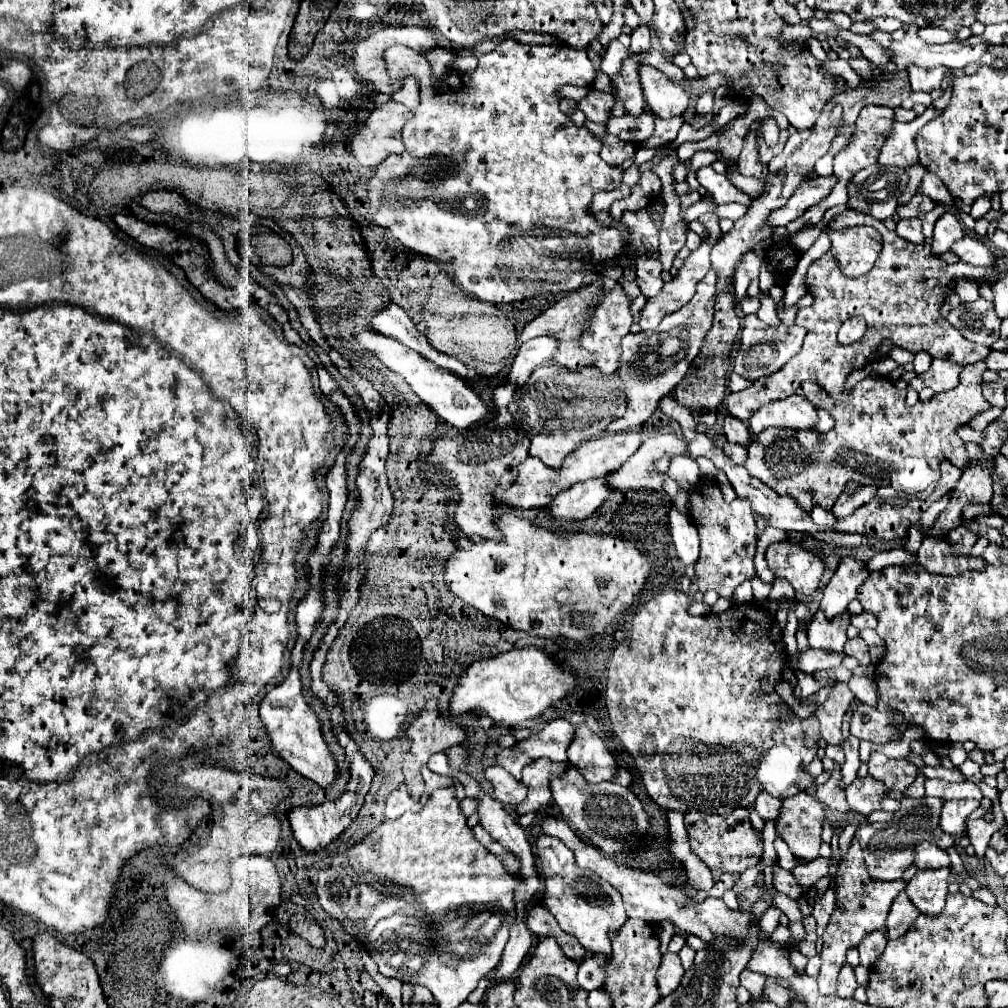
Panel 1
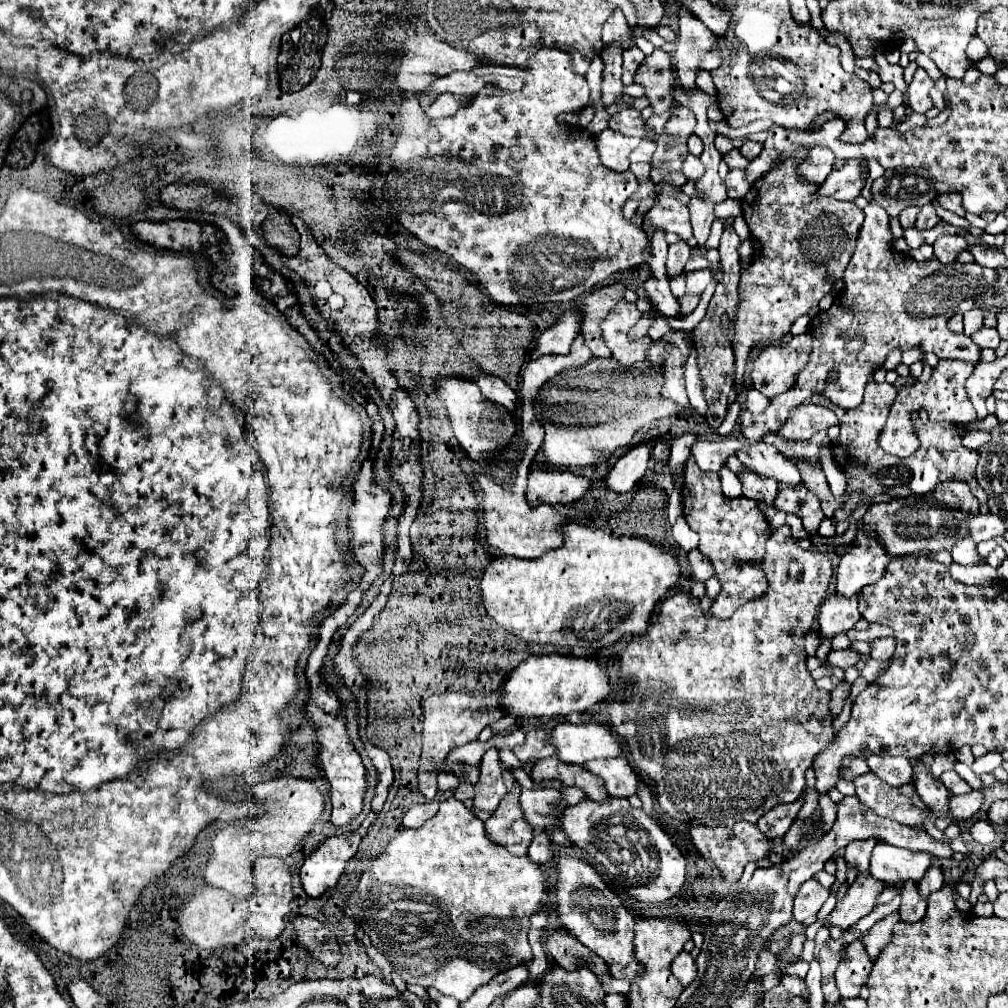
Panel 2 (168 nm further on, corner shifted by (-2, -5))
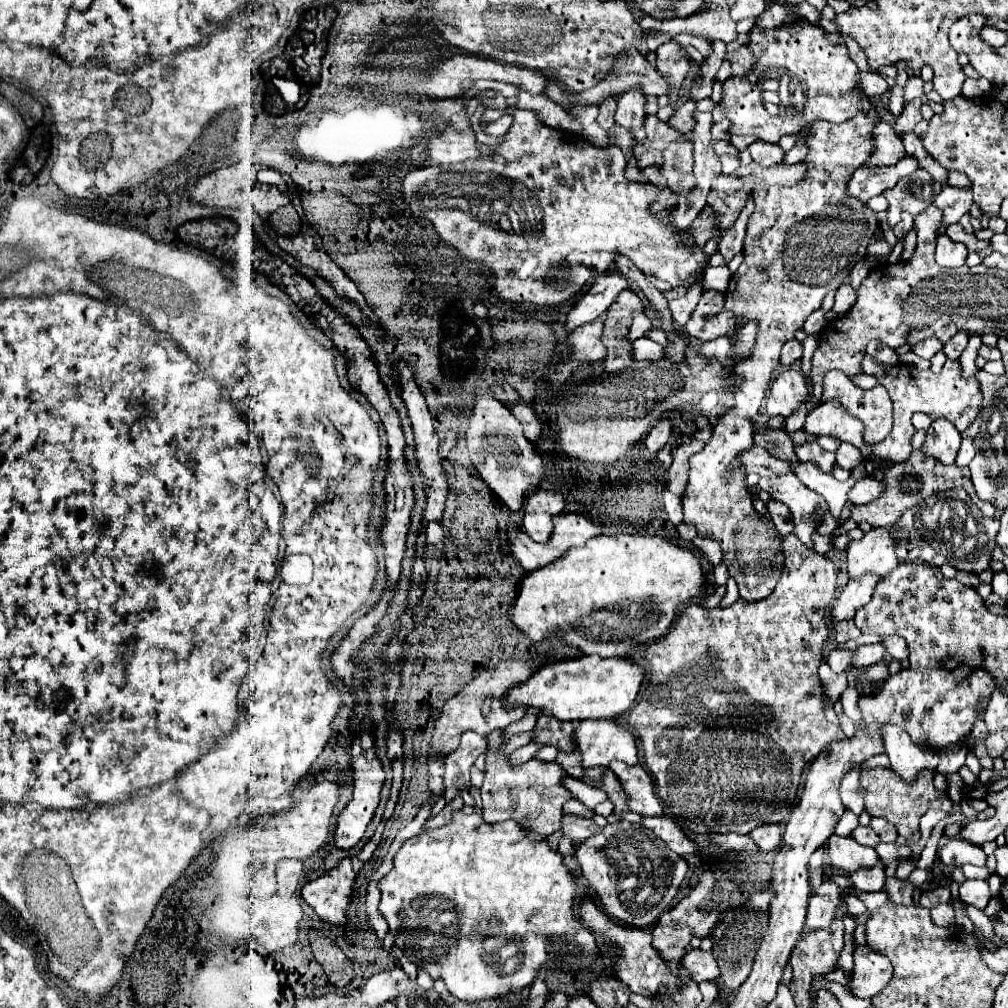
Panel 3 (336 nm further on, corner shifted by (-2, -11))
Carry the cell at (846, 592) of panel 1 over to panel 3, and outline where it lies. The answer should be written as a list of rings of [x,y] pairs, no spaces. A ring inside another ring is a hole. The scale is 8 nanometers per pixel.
[[[893,524],[889,528],[871,528],[861,540],[849,540],[847,566],[851,580],[857,580],[863,572],[883,578],[899,564],[895,556],[895,540],[889,536],[891,528]]]

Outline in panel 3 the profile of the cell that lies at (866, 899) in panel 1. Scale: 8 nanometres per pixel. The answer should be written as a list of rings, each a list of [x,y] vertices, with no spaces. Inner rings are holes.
[[[857,826],[851,836],[853,836],[859,844],[865,844],[865,846],[871,846],[871,848],[875,848],[875,846],[881,842],[879,836],[873,832],[871,826]]]

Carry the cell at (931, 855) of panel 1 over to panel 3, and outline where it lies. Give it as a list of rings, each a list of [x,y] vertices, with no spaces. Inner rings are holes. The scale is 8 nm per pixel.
[[[833,834],[827,844],[829,844],[831,866],[841,868],[843,872],[871,870],[877,864],[885,866],[883,858],[873,848],[861,846],[853,838],[841,838],[841,836]]]

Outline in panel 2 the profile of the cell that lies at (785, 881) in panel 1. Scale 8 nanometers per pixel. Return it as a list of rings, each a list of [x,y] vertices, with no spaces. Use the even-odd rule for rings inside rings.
[[[807,880],[801,884],[799,894],[795,896],[795,906],[793,906],[793,918],[797,922],[805,922],[807,918],[815,916],[825,900],[829,898],[827,890],[817,882],[817,880]]]

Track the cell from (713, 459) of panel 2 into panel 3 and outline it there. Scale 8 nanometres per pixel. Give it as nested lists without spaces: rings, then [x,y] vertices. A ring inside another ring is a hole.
[[[751,446],[747,452],[739,452],[739,464],[743,464],[743,472],[747,474],[761,474],[761,476],[773,476],[773,474],[787,474],[791,472],[791,466],[787,462],[775,460],[765,448]]]

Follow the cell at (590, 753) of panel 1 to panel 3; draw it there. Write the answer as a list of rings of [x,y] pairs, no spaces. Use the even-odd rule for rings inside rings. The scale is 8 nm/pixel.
[[[613,760],[609,768],[619,778],[623,792],[627,794],[627,806],[631,812],[641,816],[659,816],[663,814],[661,802],[655,794],[655,784],[651,774],[643,766],[627,766],[619,760]]]

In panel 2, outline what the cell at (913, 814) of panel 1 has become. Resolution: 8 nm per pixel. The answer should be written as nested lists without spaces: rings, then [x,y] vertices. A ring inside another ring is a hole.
[[[859,876],[843,896],[843,900],[837,902],[835,910],[827,916],[825,928],[841,928],[847,930],[855,922],[859,922],[863,916],[867,916],[875,908],[875,896],[881,894],[883,882],[869,878],[869,876]]]

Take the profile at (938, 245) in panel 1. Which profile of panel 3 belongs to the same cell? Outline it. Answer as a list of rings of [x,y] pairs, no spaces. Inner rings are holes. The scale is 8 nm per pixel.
[[[941,234],[937,238],[937,252],[935,252],[935,262],[939,266],[947,266],[947,268],[957,268],[963,266],[967,258],[967,248],[965,244],[953,242],[949,236]]]

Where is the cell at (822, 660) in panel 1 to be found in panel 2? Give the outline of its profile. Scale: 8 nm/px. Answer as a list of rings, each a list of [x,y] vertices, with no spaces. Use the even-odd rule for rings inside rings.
[[[845,648],[845,650],[833,650],[829,652],[829,662],[833,666],[839,666],[839,668],[849,668],[849,666],[855,666],[857,662],[861,660],[861,654],[853,648]]]

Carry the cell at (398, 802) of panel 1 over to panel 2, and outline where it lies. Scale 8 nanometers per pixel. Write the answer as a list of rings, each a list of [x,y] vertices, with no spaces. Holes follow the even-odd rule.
[[[425,802],[425,804],[417,804],[413,808],[409,808],[403,816],[403,826],[405,828],[419,828],[423,826],[431,816],[435,816],[439,810],[439,802]]]

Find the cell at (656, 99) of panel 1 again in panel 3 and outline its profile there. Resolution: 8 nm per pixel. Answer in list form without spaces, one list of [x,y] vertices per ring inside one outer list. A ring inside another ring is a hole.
[[[671,142],[663,150],[663,164],[659,174],[667,180],[667,188],[673,192],[689,192],[695,188],[693,176],[693,150],[691,142]]]

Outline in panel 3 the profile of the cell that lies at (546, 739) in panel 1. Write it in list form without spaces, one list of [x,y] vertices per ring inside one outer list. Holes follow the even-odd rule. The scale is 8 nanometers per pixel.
[[[583,720],[581,728],[573,734],[573,744],[583,756],[583,768],[607,766],[611,760],[621,760],[629,766],[637,764],[637,744],[631,732],[617,726],[615,720]]]

